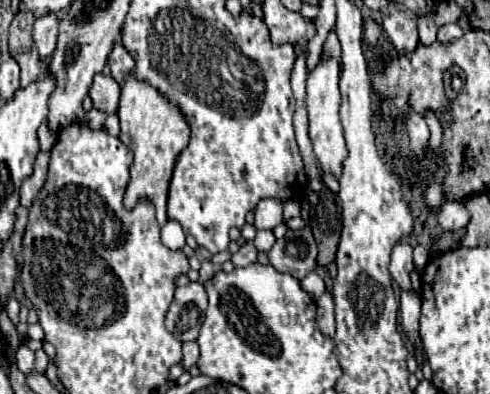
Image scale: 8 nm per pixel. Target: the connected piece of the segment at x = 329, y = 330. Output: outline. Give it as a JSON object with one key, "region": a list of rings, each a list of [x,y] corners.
{"region":[[[325,290],[317,300],[317,324],[325,336],[335,334],[335,304],[329,290]]]}

